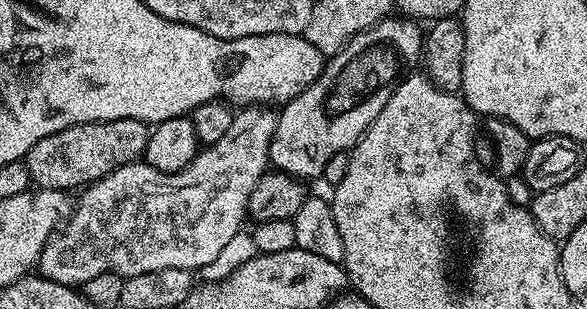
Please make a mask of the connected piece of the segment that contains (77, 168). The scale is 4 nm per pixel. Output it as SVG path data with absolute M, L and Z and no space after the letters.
M111 119L110 121L96 121L95 123L79 123L67 127L63 131L55 131L55 135L47 135L47 139L39 139L39 143L35 143L35 147L31 147L27 158L30 180L34 186L43 189L80 190L86 185L103 179L119 167L140 162L145 155L149 131L150 126L146 122L135 119Z

